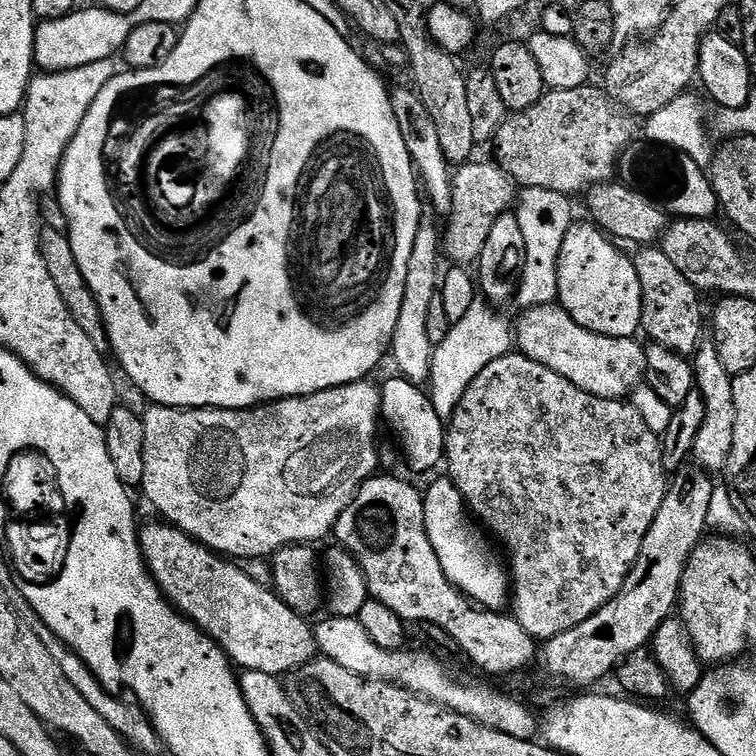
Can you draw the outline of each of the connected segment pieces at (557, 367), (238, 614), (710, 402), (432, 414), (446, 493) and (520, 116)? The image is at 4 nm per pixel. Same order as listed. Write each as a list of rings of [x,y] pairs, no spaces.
[[[559,303],[547,304],[538,309],[525,309],[520,315],[522,316],[518,320],[518,328],[516,332],[514,330],[519,351],[532,361],[542,362],[555,373],[562,373],[567,381],[573,382],[580,390],[607,400],[617,400],[625,399],[643,383],[647,375],[645,347],[639,345],[635,337],[616,339],[613,336],[588,331],[574,322]]]
[[[159,522],[139,529],[148,570],[177,612],[208,633],[233,665],[250,672],[283,677],[317,655],[313,625],[280,601],[271,587],[259,584],[239,563],[193,540],[175,524]]]
[[[711,342],[701,343],[694,353],[694,371],[696,388],[705,402],[705,420],[698,430],[698,438],[692,444],[691,455],[696,456],[695,463],[709,473],[716,474],[727,465],[730,450],[734,446],[734,386],[733,377],[722,366],[722,358],[718,358],[716,345]]]
[[[393,375],[393,380],[383,381],[380,389],[380,410],[385,425],[392,427],[394,435],[404,447],[404,456],[416,472],[428,472],[436,463],[445,459],[446,420],[434,410],[431,395],[421,385],[413,384],[403,376]]]
[[[451,478],[443,479],[434,481],[428,492],[426,488],[423,493],[426,534],[430,538],[430,544],[434,546],[434,552],[438,554],[438,562],[452,584],[476,600],[481,607],[503,609],[510,600],[509,569],[505,561],[500,561],[495,550],[488,545],[489,537],[470,515],[455,482]]]
[[[587,84],[569,90],[549,89],[534,106],[506,116],[494,137],[499,167],[523,189],[554,190],[567,196],[585,193],[596,184],[609,183],[617,173],[623,151],[633,141],[635,117],[618,105],[605,87],[599,87]]]

